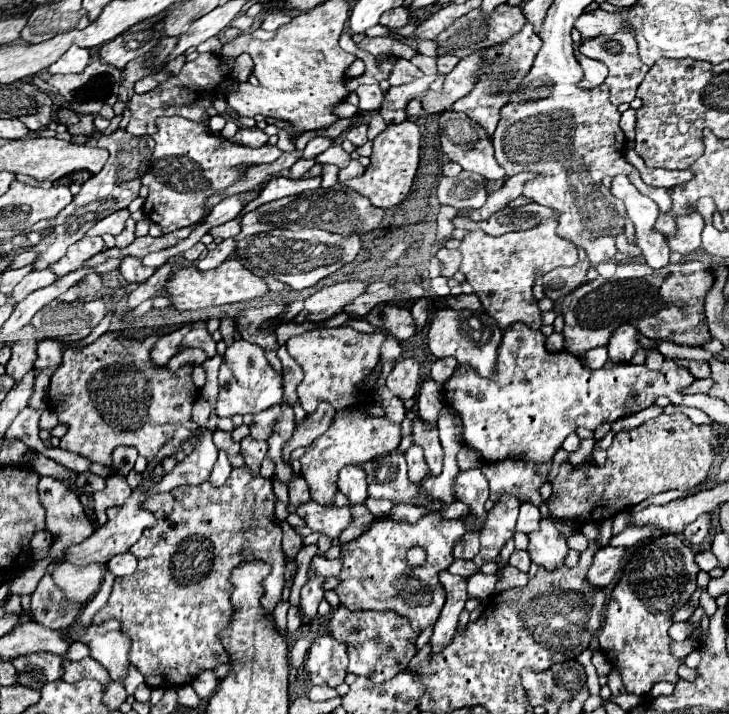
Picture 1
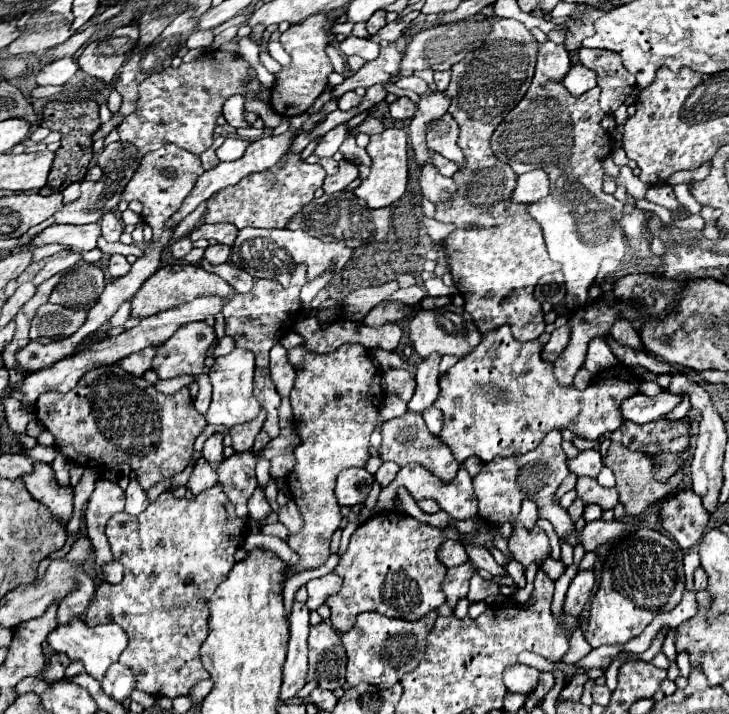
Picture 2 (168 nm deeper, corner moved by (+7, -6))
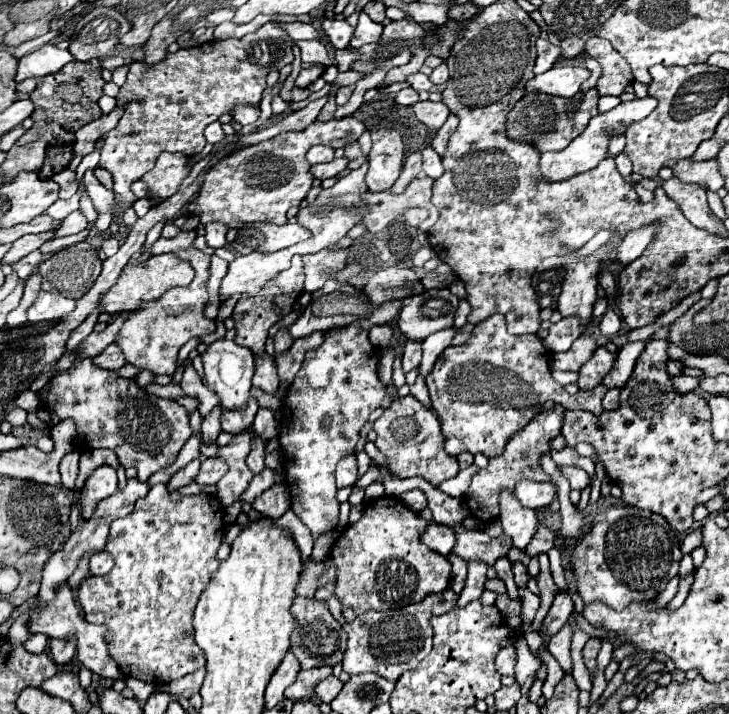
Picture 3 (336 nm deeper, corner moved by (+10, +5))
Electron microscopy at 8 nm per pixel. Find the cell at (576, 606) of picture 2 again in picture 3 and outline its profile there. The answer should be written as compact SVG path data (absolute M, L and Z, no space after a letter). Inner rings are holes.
M561 590L553 600L553 606L551 606L551 610L549 610L549 614L547 614L545 622L543 622L541 632L555 634L569 620L571 614L573 614L573 600L571 600L567 590Z

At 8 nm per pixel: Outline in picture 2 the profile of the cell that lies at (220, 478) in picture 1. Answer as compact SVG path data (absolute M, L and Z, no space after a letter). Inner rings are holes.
M198 459L186 489L190 489L194 495L198 495L198 493L206 491L208 487L214 487L214 483L216 483L216 471L212 467L208 467L208 463L204 463L204 459Z

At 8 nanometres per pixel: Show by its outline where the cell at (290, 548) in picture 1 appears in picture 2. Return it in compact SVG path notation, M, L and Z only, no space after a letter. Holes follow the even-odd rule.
M260 487L252 493L252 497L250 497L250 501L248 501L248 509L250 509L250 517L252 517L254 521L264 519L264 517L272 511L270 505L268 505L268 501L266 501L266 497L264 497L264 491L262 491Z

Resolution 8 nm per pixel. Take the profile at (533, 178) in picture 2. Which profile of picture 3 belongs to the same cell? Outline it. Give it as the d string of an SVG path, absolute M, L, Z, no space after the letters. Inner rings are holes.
M647 96L647 98L635 98L633 102L621 102L619 106L615 106L613 110L609 110L605 114L597 114L595 118L591 118L585 132L579 134L565 150L541 154L541 160L539 160L539 174L541 176L539 176L539 180L559 182L559 180L565 180L565 178L571 178L575 174L581 174L581 172L587 172L587 170L595 168L605 158L609 136L615 134L615 132L625 132L625 128L631 122L645 118L647 114L651 114L655 110L655 106L657 106L657 100Z

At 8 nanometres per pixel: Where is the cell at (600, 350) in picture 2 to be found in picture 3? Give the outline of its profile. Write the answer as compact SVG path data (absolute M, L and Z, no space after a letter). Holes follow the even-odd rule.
M583 334L577 342L573 342L573 346L567 352L561 354L553 354L549 366L553 370L573 370L579 372L579 368L593 356L593 352L599 348L595 336L591 334Z

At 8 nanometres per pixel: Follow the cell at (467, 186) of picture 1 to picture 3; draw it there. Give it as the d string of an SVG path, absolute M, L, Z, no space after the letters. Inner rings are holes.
M423 148L422 154L422 168L423 172L429 176L429 178L439 178L443 174L443 164L441 164L441 156L433 150L433 148Z

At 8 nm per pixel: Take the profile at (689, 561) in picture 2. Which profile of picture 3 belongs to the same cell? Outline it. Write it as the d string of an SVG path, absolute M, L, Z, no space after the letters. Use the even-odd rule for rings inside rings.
M695 530L695 532L687 534L687 538L683 540L683 544L681 544L681 552L683 552L683 554L689 554L689 552L695 550L699 544L701 544L701 530Z

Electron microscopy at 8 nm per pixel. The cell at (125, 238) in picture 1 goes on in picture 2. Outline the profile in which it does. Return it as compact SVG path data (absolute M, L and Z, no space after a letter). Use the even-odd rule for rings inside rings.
M116 213L110 215L102 215L100 219L100 227L102 227L102 237L106 241L118 241L122 231L124 231L124 223Z

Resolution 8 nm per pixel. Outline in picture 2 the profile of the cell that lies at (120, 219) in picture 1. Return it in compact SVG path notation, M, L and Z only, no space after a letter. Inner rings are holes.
M50 225L42 233L30 239L30 247L44 247L50 243L60 243L70 247L72 251L90 251L96 247L96 239L100 237L100 225Z

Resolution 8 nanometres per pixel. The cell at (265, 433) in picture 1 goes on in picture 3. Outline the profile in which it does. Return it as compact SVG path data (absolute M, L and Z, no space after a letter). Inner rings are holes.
M251 398L249 404L247 404L247 410L227 410L227 412L223 412L223 416L221 416L223 430L229 432L229 434L241 434L241 432L249 430L257 410L259 410L259 404L257 404L255 398Z

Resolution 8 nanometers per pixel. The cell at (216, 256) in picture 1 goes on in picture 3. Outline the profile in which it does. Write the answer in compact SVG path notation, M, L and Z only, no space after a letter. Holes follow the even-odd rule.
M219 222L207 224L205 232L207 232L205 234L207 246L211 246L211 248L223 248L225 246L225 234L227 234L227 226L225 224L219 224Z

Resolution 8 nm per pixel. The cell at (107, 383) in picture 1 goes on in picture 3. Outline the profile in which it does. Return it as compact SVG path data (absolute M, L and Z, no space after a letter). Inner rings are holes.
M81 360L75 364L75 368L53 376L41 390L39 398L43 402L43 408L47 408L51 414L59 416L59 420L73 418L77 426L77 446L81 450L91 450L91 448L109 448L117 454L119 462L125 468L135 466L137 468L137 478L145 482L151 474L155 474L161 468L169 468L177 456L187 438L193 434L189 426L189 416L187 410L177 404L175 400L159 398L155 394L145 392L145 388L137 386L133 378L121 378L115 370L105 370L93 364L93 360Z

